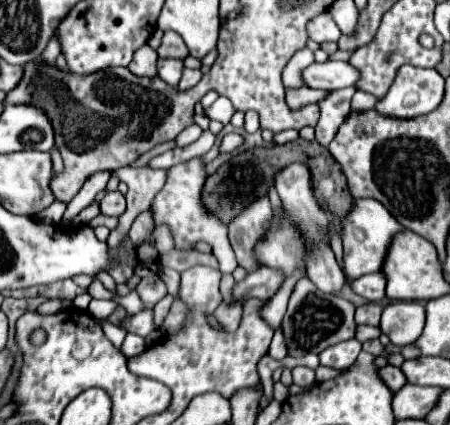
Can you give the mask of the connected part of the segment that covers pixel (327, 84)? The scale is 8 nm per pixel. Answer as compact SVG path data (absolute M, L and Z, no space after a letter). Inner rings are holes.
M326 61L326 63L314 63L308 65L302 71L302 81L310 89L340 89L340 87L350 87L356 83L356 69L344 61Z

